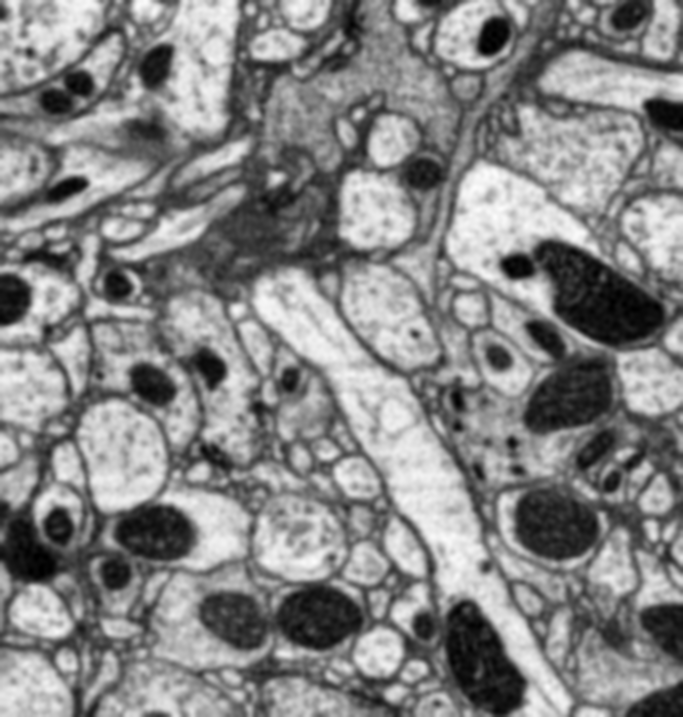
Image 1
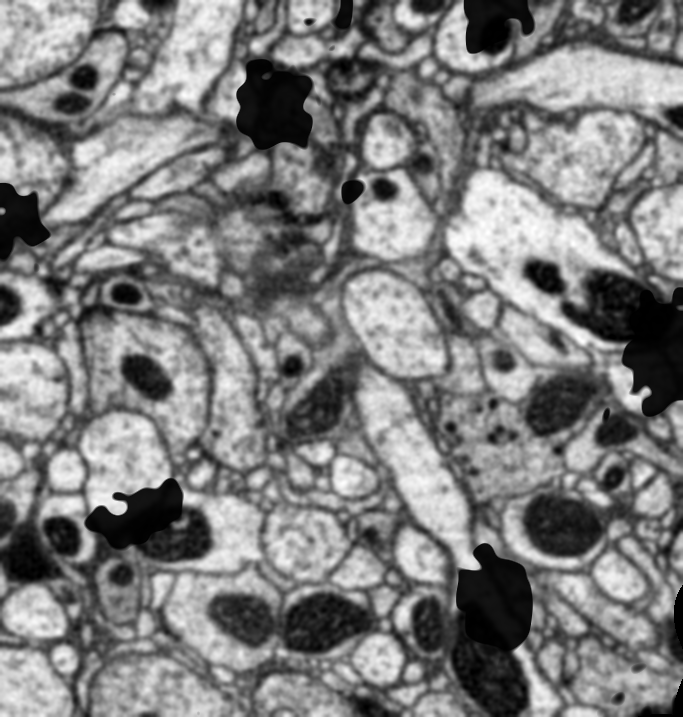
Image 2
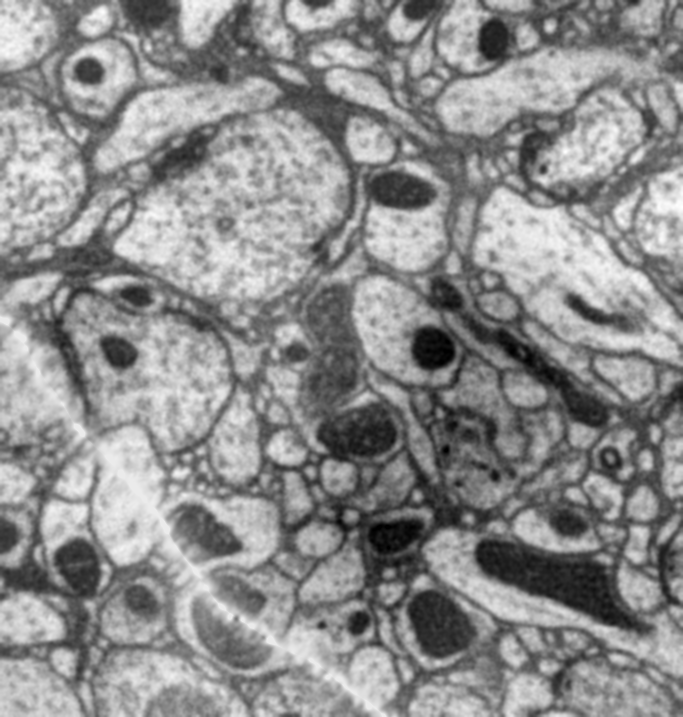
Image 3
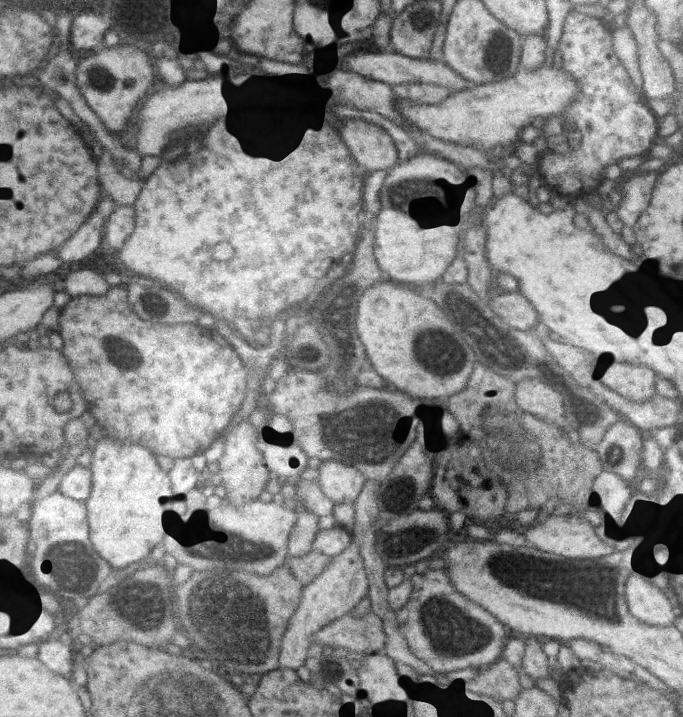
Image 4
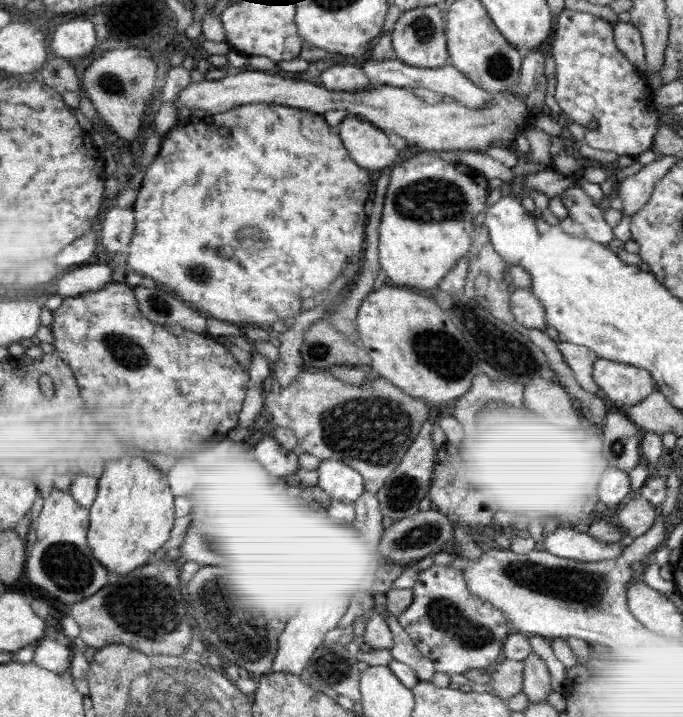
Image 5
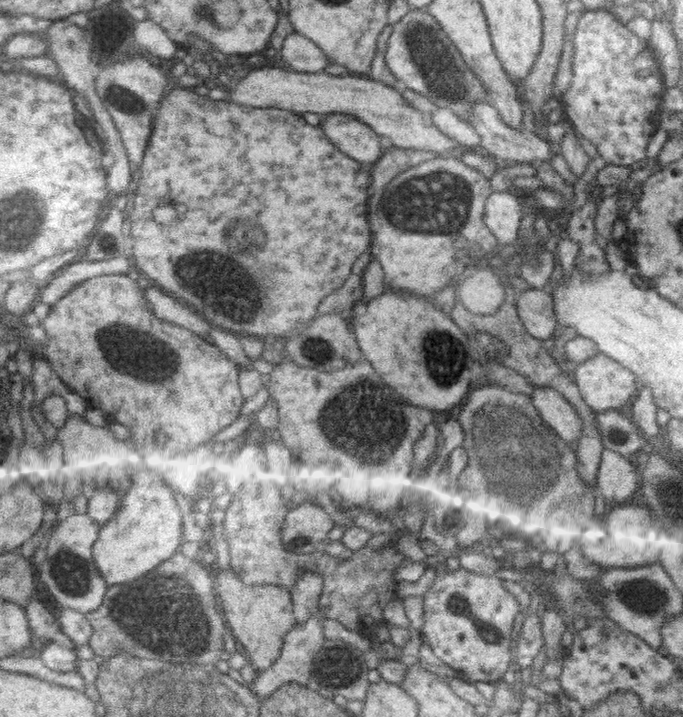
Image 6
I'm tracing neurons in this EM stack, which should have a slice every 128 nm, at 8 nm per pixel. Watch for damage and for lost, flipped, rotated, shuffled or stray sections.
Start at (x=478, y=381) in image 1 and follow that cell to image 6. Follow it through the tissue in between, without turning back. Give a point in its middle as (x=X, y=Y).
(x=526, y=476)

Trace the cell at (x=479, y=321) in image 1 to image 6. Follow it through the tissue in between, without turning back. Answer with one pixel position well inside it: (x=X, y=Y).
(x=536, y=308)

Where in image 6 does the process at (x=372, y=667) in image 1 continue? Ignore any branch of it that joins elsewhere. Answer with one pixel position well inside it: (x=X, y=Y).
(x=390, y=716)

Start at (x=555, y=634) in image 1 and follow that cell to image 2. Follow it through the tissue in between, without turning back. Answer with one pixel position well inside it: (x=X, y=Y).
(x=550, y=659)

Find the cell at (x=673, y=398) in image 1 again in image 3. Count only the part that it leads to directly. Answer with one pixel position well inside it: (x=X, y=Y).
(x=635, y=378)

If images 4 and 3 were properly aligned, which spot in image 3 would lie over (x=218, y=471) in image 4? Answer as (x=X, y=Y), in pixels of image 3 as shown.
(x=213, y=466)

